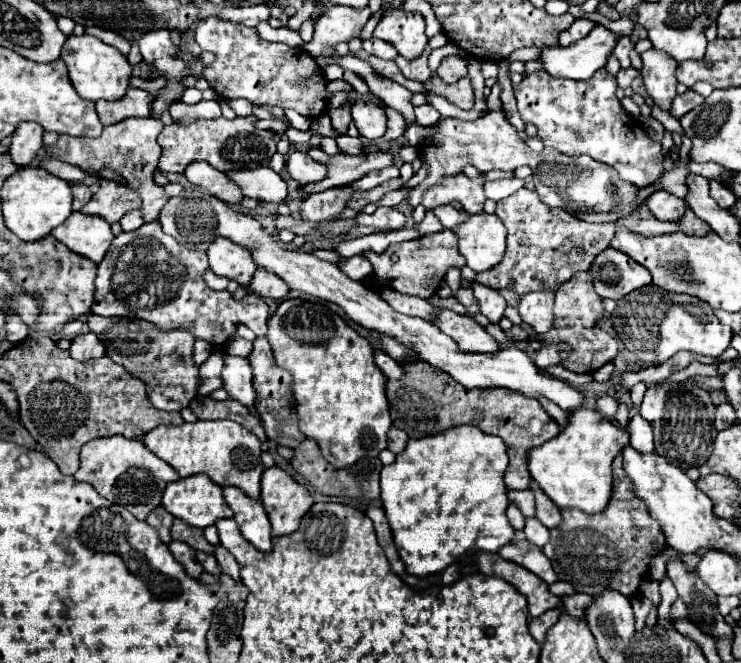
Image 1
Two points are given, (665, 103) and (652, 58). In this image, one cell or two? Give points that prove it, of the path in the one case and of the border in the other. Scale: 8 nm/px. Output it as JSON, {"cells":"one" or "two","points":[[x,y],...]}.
{"cells":"one","points":[[663,81]]}

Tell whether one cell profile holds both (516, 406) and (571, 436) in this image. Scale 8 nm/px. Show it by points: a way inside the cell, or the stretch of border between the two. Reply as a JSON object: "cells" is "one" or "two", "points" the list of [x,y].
{"cells":"two","points":[[532,477],[527,466],[527,452],[531,448],[536,448],[538,445],[547,442],[547,440],[552,440],[555,436],[558,436],[561,428]]}

